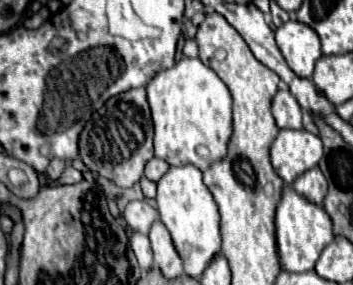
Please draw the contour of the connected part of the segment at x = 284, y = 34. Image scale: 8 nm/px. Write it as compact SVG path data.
M289 20L275 30L275 42L289 68L301 78L311 78L315 62L323 56L315 30L299 20Z

